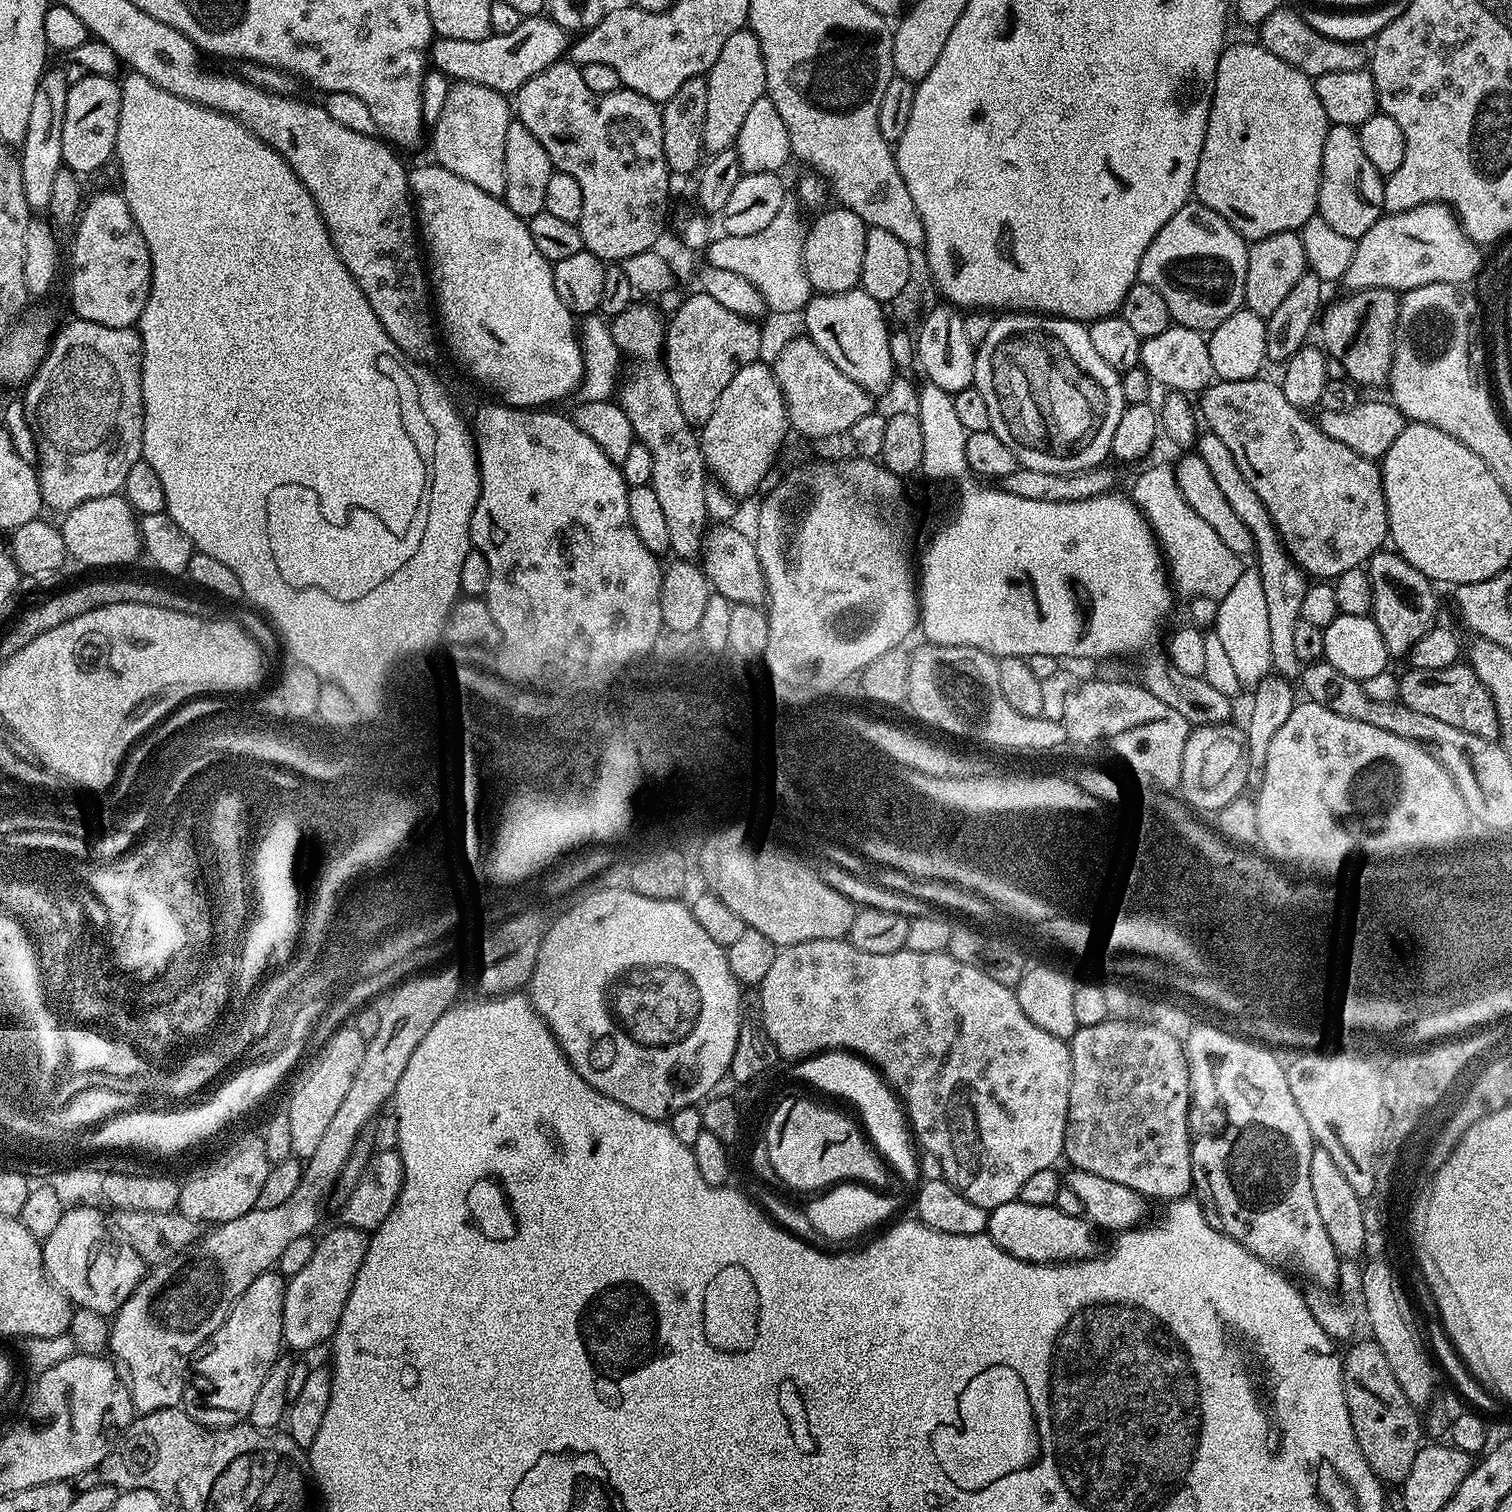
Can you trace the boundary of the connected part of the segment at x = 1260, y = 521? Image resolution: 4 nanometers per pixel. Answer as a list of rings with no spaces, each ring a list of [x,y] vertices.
[[[1205,431],[1195,441],[1194,452],[1202,458],[1202,462],[1206,462],[1218,490],[1222,490],[1226,502],[1230,502],[1230,510],[1234,510],[1234,514],[1238,514],[1238,518],[1246,522],[1246,530],[1250,530],[1252,535],[1252,547],[1257,564],[1255,567],[1262,578],[1262,595],[1266,598],[1266,615],[1270,621],[1270,658],[1275,675],[1287,678],[1299,677],[1302,665],[1298,654],[1294,654],[1294,626],[1300,619],[1302,594],[1306,594],[1310,583],[1309,577],[1292,561],[1292,557],[1284,549],[1284,543],[1280,541],[1280,535],[1274,522],[1269,518],[1268,511],[1262,506],[1258,494],[1250,490],[1246,478],[1242,478],[1234,462],[1234,454],[1226,450],[1222,438]]]

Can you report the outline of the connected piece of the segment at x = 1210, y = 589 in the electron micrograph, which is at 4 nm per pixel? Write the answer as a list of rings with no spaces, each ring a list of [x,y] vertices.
[[[1171,463],[1146,469],[1133,482],[1130,499],[1156,534],[1156,543],[1160,545],[1170,584],[1177,597],[1205,596],[1219,601],[1234,590],[1234,582],[1238,582],[1246,571],[1245,561],[1236,556],[1234,550],[1230,550],[1230,546],[1218,538],[1218,533],[1192,509],[1190,502],[1182,498],[1176,470]]]

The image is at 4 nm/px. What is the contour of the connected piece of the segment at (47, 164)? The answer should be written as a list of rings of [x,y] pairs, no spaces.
[[[49,67],[34,90],[34,102],[30,109],[30,126],[26,130],[24,143],[19,145],[18,159],[22,170],[22,186],[26,190],[29,209],[47,209],[54,194],[54,178],[62,167],[62,118],[66,118],[66,94],[69,90],[64,68]]]

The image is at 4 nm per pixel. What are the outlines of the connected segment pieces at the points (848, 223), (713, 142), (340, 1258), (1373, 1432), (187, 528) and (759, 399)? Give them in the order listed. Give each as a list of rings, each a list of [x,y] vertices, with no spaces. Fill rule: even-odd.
[[[835,207],[829,212],[821,211],[821,216],[807,225],[804,238],[803,265],[813,289],[820,294],[848,292],[859,285],[862,274],[862,254],[866,250],[868,228],[852,209]]]
[[[745,26],[730,34],[726,46],[722,46],[722,54],[718,54],[718,62],[706,74],[708,93],[706,94],[706,122],[704,123],[704,150],[705,153],[715,154],[733,147],[738,138],[738,130],[742,130],[742,122],[746,114],[758,98],[766,94],[766,62],[762,58],[762,46],[752,29]]]
[[[339,1226],[332,1228],[324,1237],[316,1240],[314,1254],[310,1254],[310,1262],[298,1274],[287,1281],[282,1302],[282,1334],[283,1343],[293,1348],[291,1351],[308,1352],[319,1344],[327,1345],[336,1333],[338,1322],[342,1318],[342,1310],[346,1306],[346,1298],[350,1298],[352,1287],[356,1284],[358,1270],[364,1265],[364,1256],[368,1253],[369,1237],[361,1229]]]
[[[1371,1338],[1358,1340],[1342,1356],[1344,1393],[1350,1426],[1354,1426],[1354,1438],[1358,1438],[1358,1446],[1374,1474],[1385,1485],[1400,1486],[1403,1485],[1406,1474],[1410,1474],[1410,1466],[1414,1466],[1414,1458],[1422,1447],[1422,1416],[1416,1413],[1419,1412],[1417,1405],[1411,1404],[1406,1394],[1402,1394],[1398,1378],[1394,1378],[1394,1370],[1390,1370],[1386,1354],[1382,1354],[1382,1346],[1378,1346]]]
[[[129,71],[125,80],[119,81],[120,86],[120,113],[118,114],[118,138],[114,153],[115,163],[120,163],[120,184],[126,206],[130,206],[130,214],[134,214],[134,222],[138,222],[138,230],[142,230],[142,238],[146,238],[146,246],[150,250],[150,266],[152,267],[152,281],[150,294],[146,298],[146,306],[142,310],[138,321],[138,331],[142,342],[142,402],[144,403],[144,449],[142,459],[154,466],[154,474],[158,474],[162,482],[162,490],[166,494],[164,507],[168,517],[174,521],[183,532],[192,540],[192,547],[197,552],[210,554],[210,558],[218,558],[234,574],[238,574],[238,582],[242,586],[244,596],[252,599],[257,609],[266,613],[267,619],[274,622],[277,633],[288,643],[292,656],[297,665],[310,669],[312,673],[321,678],[327,678],[345,692],[349,699],[356,699],[359,705],[373,701],[377,692],[381,673],[388,667],[389,659],[395,660],[406,650],[437,647],[444,635],[444,626],[448,615],[452,612],[452,605],[461,595],[460,575],[462,574],[462,558],[472,548],[472,535],[470,522],[474,514],[474,506],[478,502],[480,493],[480,466],[476,462],[476,445],[474,433],[469,421],[460,417],[454,401],[448,397],[444,384],[431,372],[431,367],[425,366],[421,361],[412,360],[400,349],[386,334],[382,322],[378,322],[378,314],[370,310],[370,302],[366,302],[366,294],[354,282],[350,270],[338,258],[334,242],[320,216],[314,198],[306,190],[306,186],[298,178],[295,170],[264,140],[259,140],[245,124],[225,112],[195,104],[192,100],[178,98],[162,86],[154,86],[150,78],[142,74]]]
[[[764,362],[742,366],[730,378],[714,414],[699,429],[700,449],[707,471],[736,498],[748,496],[768,476],[784,435],[790,432],[788,411],[775,371]]]

